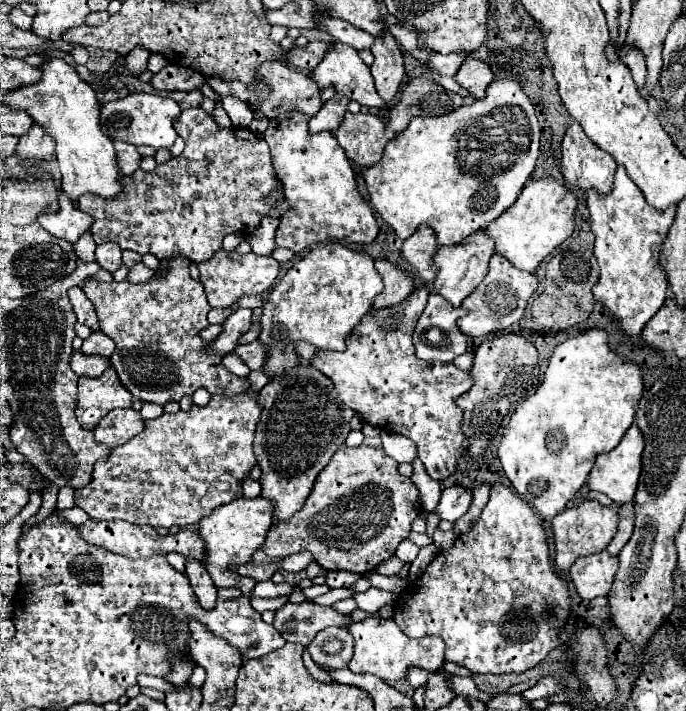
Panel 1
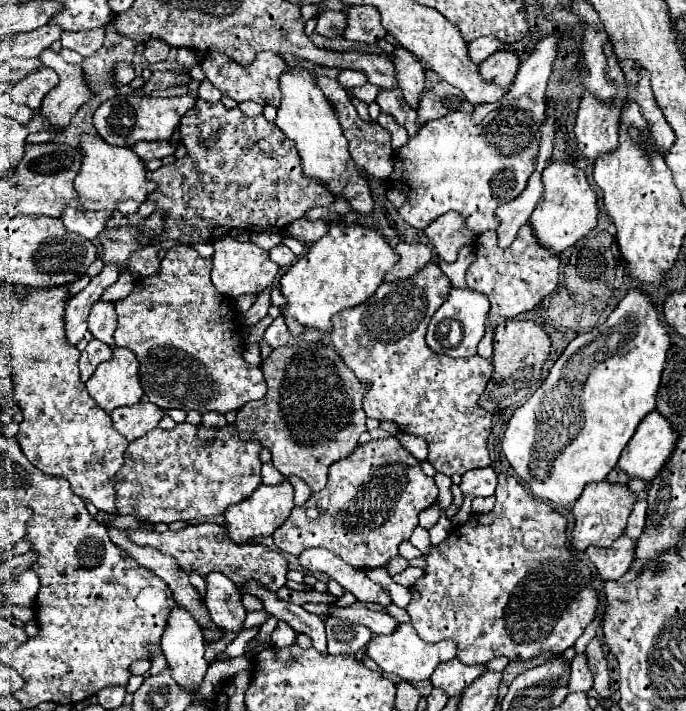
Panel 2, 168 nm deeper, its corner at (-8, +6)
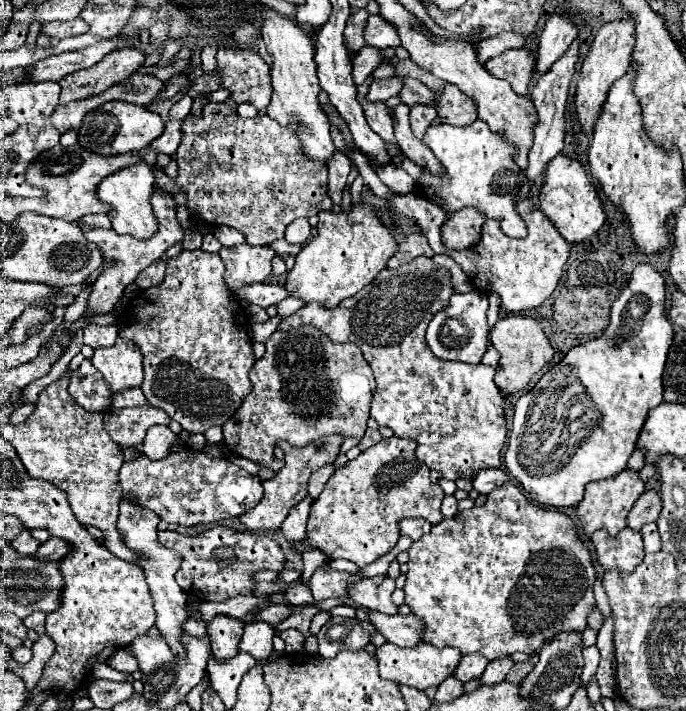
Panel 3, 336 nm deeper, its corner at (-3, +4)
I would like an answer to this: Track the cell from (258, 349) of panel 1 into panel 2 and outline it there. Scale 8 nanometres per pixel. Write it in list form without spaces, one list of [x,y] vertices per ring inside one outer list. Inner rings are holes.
[[[436,262],[426,264],[418,274],[398,280],[398,282],[382,282],[378,290],[364,302],[354,308],[346,308],[332,318],[332,332],[322,332],[318,328],[304,328],[300,336],[292,336],[282,316],[278,316],[266,330],[264,340],[272,346],[286,346],[286,344],[300,344],[300,342],[318,342],[324,340],[334,344],[342,360],[354,370],[354,374],[366,384],[366,398],[364,398],[364,412],[368,418],[396,422],[398,428],[406,434],[420,436],[428,444],[428,462],[442,474],[464,474],[474,468],[490,466],[490,452],[486,442],[494,428],[494,414],[482,410],[478,406],[478,398],[484,392],[494,366],[490,360],[482,356],[470,358],[448,358],[436,354],[426,344],[426,328],[434,316],[434,312],[442,306],[442,302],[450,294],[450,280],[448,276],[436,266]]]

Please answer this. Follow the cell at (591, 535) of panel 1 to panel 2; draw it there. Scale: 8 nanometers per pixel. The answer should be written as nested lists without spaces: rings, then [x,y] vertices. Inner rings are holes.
[[[608,480],[588,484],[584,488],[582,496],[578,498],[578,502],[572,508],[572,514],[576,518],[574,532],[572,532],[572,544],[578,550],[586,550],[590,544],[598,544],[598,546],[604,546],[604,548],[610,546],[624,532],[626,520],[628,520],[636,500],[638,500],[636,494],[630,492],[628,486],[610,484]]]

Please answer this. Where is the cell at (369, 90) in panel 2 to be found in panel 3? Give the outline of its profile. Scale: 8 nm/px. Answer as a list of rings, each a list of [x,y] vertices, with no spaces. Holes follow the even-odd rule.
[[[385,78],[385,80],[377,80],[369,86],[369,92],[367,92],[367,100],[369,102],[385,102],[389,100],[391,96],[395,96],[397,92],[401,90],[401,82],[397,78]]]

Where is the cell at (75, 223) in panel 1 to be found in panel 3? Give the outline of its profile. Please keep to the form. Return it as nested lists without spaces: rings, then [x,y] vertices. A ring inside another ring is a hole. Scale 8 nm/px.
[[[87,214],[79,218],[85,226],[95,226],[95,228],[111,228],[111,220],[107,214]]]

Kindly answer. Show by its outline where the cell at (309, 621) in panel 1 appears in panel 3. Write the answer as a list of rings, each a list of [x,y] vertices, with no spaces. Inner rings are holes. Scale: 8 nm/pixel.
[[[369,610],[367,616],[369,616],[369,622],[377,628],[377,632],[381,632],[387,638],[387,642],[391,642],[391,644],[397,644],[401,648],[411,648],[421,642],[423,624],[419,618],[415,618],[411,614],[387,616],[377,610],[375,612]]]

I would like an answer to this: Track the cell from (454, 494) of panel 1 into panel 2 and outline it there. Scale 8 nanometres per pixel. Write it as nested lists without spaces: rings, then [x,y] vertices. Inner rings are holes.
[[[476,468],[462,476],[460,490],[472,496],[492,496],[496,490],[496,482],[498,474],[494,472],[494,468]]]

